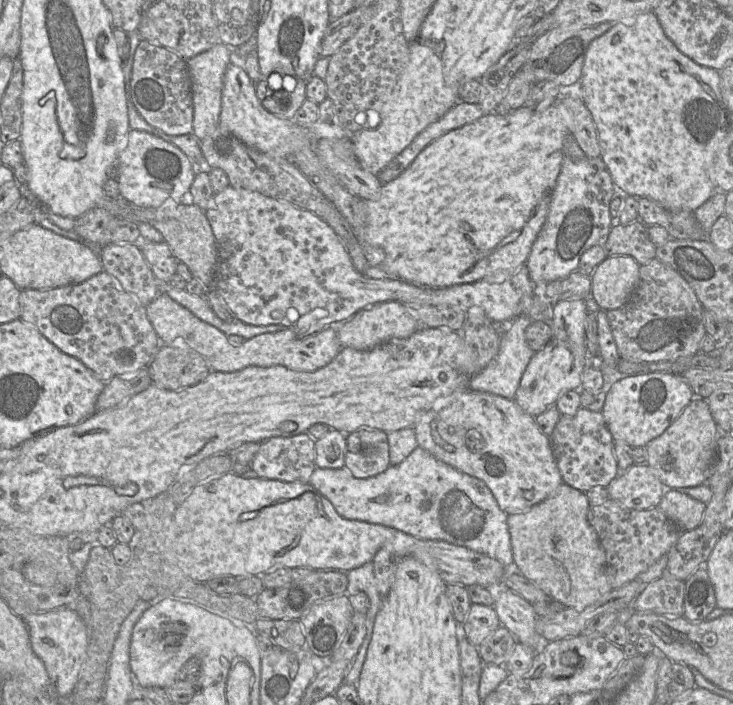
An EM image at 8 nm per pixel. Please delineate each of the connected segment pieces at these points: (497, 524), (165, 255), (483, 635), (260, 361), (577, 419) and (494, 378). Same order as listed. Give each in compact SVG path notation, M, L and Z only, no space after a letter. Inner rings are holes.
M417 446L413 452L400 464L389 466L384 472L370 477L370 478L356 478L353 476L351 471L346 468L319 468L316 467L313 471L309 483L318 490L324 497L326 497L333 507L335 508L336 512L343 518L348 520L358 520L362 522L372 523L372 524L379 524L385 527L390 527L402 531L410 536L415 538L419 538L422 540L438 540L438 541L446 541L448 543L466 547L470 550L473 550L478 553L485 554L493 559L498 560L502 563L506 568L513 568L514 567L514 559L512 555L512 547L510 542L510 533L508 530L507 524L507 516L504 511L500 509L498 506L492 492L490 489L485 485L485 483L473 476L470 476L466 473L460 472L457 469L445 464L444 462L438 460L436 457L431 455L425 449Z
M139 236L133 244L139 248L153 275L160 283L167 283L171 276L176 273L178 260L165 241L155 243Z
M471 603L463 628L469 642L478 647L500 625L494 607Z
M162 291L145 308L147 317L162 344L183 345L195 351L207 361L212 371L234 372L248 366L274 365L282 365L295 371L314 371L330 363L341 349L337 326L328 326L307 336L299 336L287 328L278 332L260 334L245 340L240 346L233 346L225 333L200 320Z
M581 407L573 416L561 415L549 440L563 482L577 490L585 493L595 486L607 487L620 472L614 454L614 439L601 411Z
M519 315L509 324L500 327L501 339L497 355L480 373L469 380L468 388L472 391L490 393L510 400L514 399L521 378L535 354L525 339L525 331L531 322L529 317Z

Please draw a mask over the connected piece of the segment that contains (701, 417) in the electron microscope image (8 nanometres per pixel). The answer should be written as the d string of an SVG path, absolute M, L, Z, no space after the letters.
M694 397L678 418L657 438L646 445L648 466L666 488L681 489L707 483L717 458L717 427L705 399Z

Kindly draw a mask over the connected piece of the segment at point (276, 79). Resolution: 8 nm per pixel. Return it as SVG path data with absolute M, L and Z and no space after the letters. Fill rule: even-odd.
M273 73L269 79L261 79L255 83L255 93L261 105L270 113L289 120L294 120L297 110L306 100L306 85L308 80L293 76L281 76Z

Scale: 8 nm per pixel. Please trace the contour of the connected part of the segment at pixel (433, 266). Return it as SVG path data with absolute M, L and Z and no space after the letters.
M557 103L542 112L523 106L506 116L485 114L477 121L452 130L430 143L403 173L382 184L376 199L365 201L366 226L363 227L363 241L379 246L385 252L385 260L378 268L384 271L388 278L400 279L426 288L451 287L480 280L500 283L509 278L527 262L532 244L544 223L551 194L565 157L563 144L568 134L566 121Z

